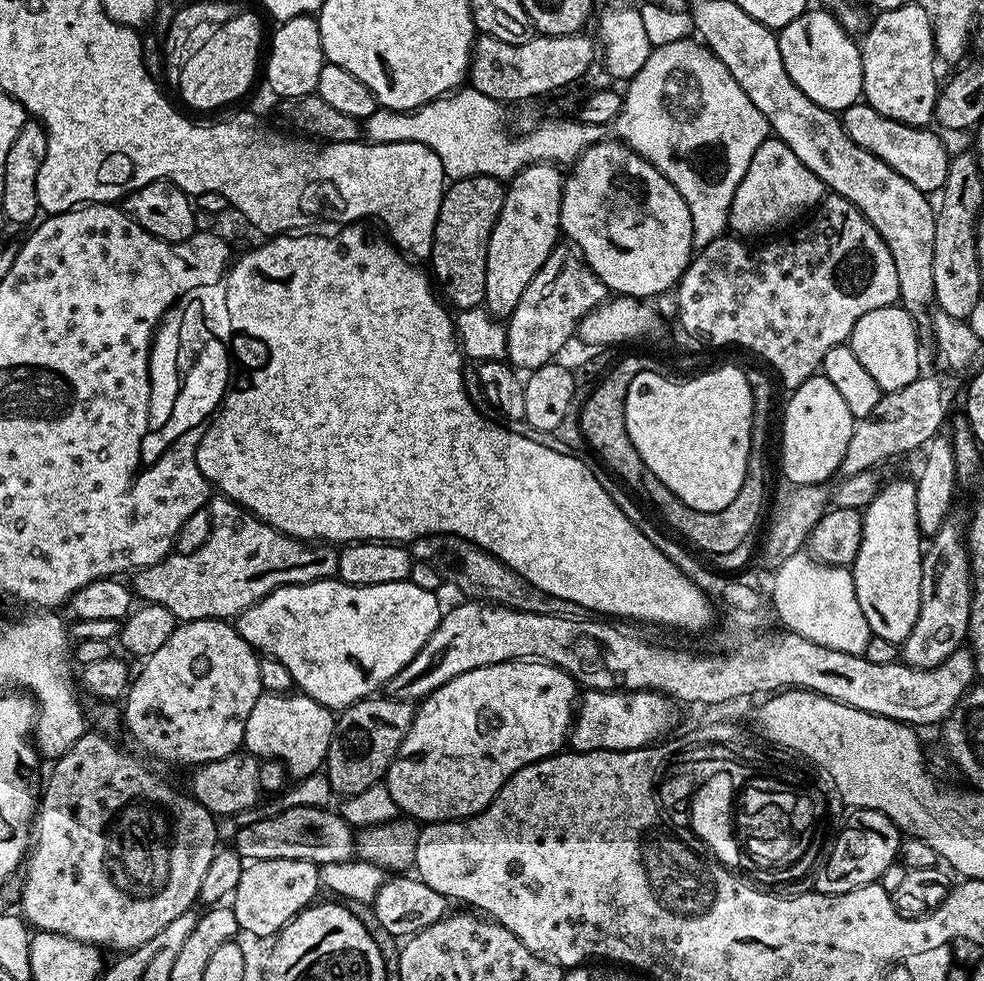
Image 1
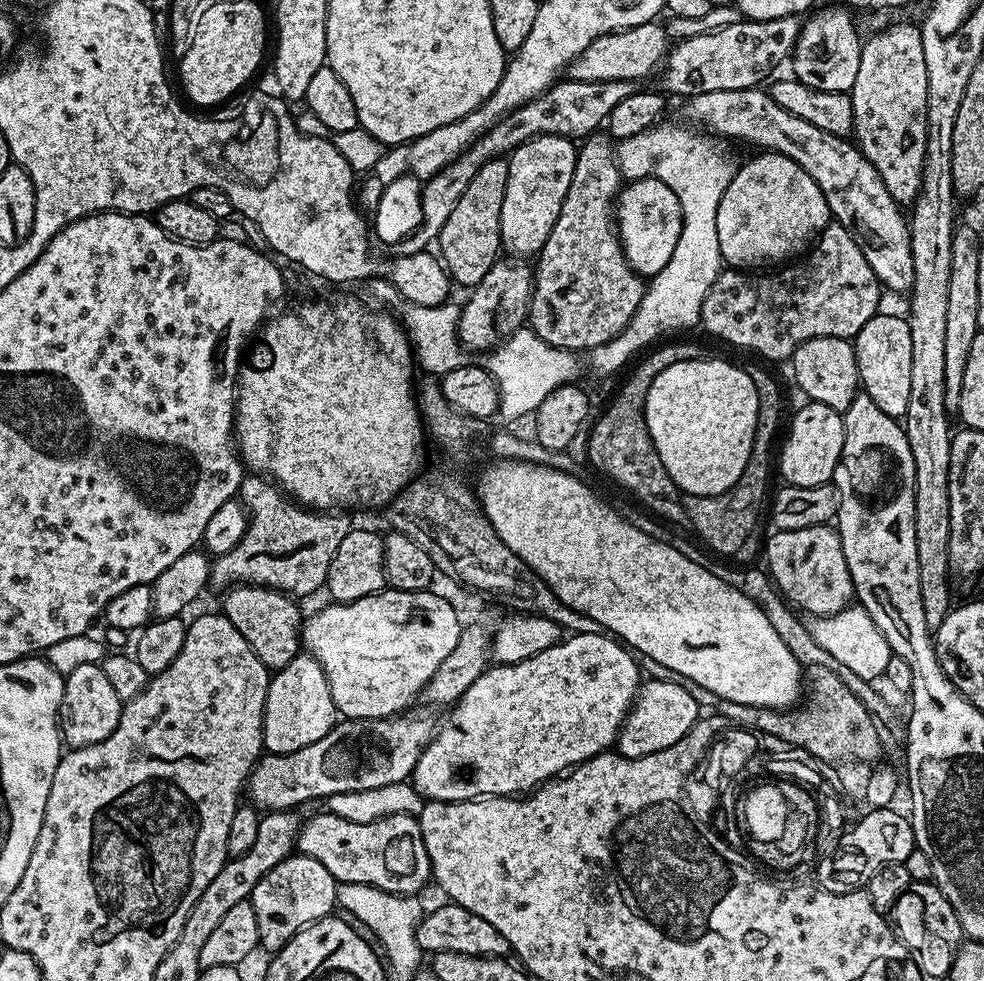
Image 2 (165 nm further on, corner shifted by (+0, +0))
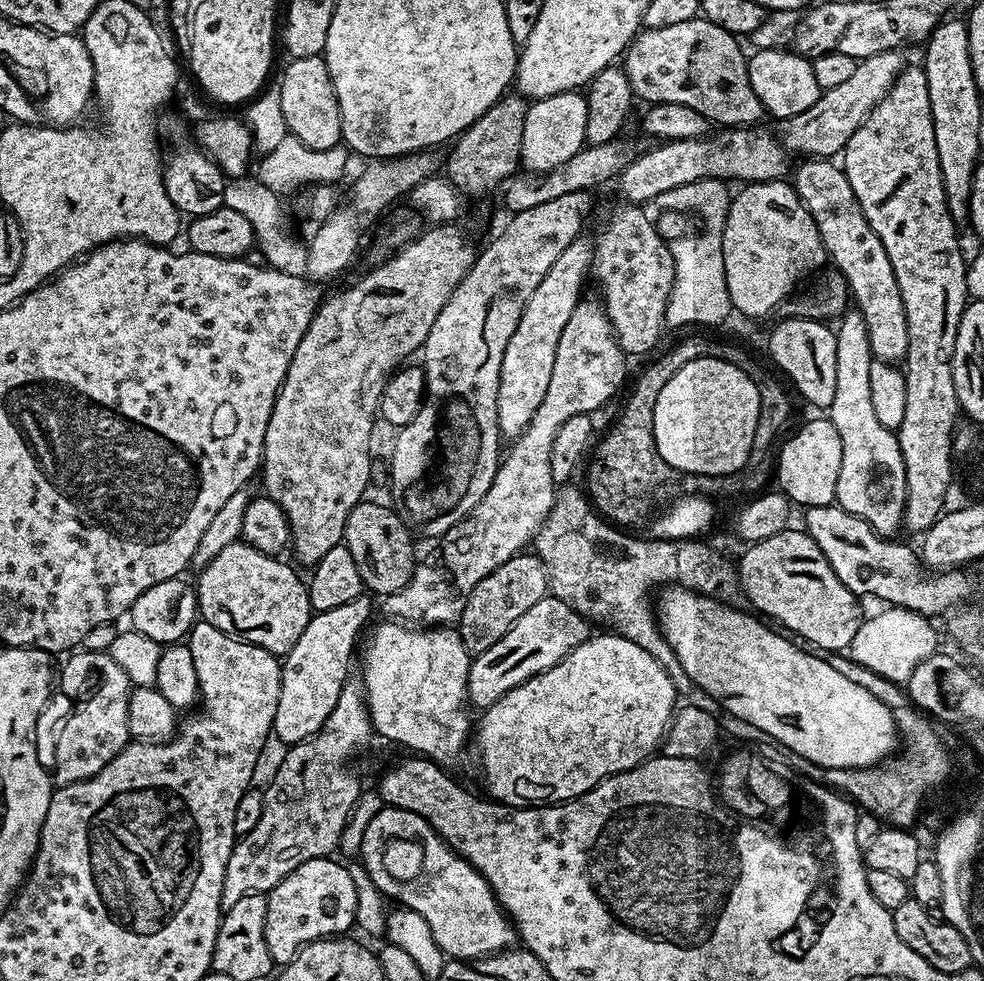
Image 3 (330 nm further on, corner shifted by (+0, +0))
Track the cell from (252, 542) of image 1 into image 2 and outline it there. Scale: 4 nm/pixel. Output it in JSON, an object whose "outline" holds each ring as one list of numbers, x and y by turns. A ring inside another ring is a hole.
{"outline":[[255,474,245,475,240,484,238,499,248,513,248,525,234,550,215,557,211,561,211,587,227,590,233,586,263,586,275,592,286,592,293,598,312,596,323,589,328,582,330,562,334,562,334,553,342,543,342,538,350,531,347,515,325,514,320,510,309,510,291,499,273,481]]}

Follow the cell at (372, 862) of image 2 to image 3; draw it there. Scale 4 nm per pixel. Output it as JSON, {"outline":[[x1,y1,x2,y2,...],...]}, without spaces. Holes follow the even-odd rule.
{"outline":[[381,807,380,812,374,814,374,822,366,826,359,859,381,894,389,901,397,900,397,905,414,910,426,918,426,926,430,926,434,942,438,942,445,957,460,962,475,962,482,956,489,956,491,952,509,947,517,939,512,921,504,915,504,909,496,900,486,878,482,878,482,874,478,874,470,862,457,856,449,844,441,840,440,835,418,814,401,808]]}

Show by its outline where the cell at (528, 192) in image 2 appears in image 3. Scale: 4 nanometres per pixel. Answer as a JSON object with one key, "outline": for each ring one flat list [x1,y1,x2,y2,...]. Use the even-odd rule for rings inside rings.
{"outline":[[579,91,559,92,550,98,531,101,526,114,526,130,522,130,521,165,527,171,543,174,570,162,586,144,587,109,588,101]]}

